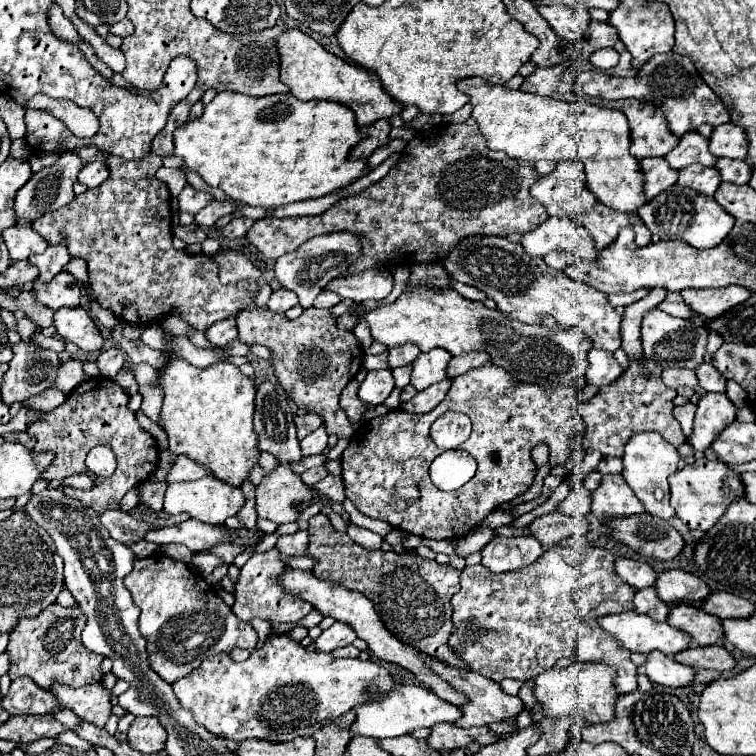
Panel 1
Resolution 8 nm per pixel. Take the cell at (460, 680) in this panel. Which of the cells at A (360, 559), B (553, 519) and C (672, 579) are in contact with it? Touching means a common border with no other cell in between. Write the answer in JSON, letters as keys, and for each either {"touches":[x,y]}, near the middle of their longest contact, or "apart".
{"A":{"touches":[445,663]},"B":"apart","C":"apart"}

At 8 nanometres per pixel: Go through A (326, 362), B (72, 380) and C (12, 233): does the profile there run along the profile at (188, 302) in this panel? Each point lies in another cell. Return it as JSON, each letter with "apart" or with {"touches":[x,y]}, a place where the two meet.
{"A":{"touches":[243,307]},"B":"apart","C":{"touches":[40,234]}}

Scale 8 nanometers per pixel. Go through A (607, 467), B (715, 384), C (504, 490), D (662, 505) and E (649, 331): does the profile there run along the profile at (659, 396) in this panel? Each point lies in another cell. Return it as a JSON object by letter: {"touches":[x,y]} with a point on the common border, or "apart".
{"A":{"touches":[613,456]},"B":"apart","C":{"touches":[574,447]},"D":{"touches":[649,431]},"E":{"touches":[654,362]}}

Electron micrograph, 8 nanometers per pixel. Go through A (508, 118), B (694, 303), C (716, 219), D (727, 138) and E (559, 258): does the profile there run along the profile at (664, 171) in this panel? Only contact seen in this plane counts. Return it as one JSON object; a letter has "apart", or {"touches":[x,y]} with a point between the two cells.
{"A":{"touches":[643,182]},"B":"apart","C":{"touches":[662,191]},"D":"apart","E":"apart"}

